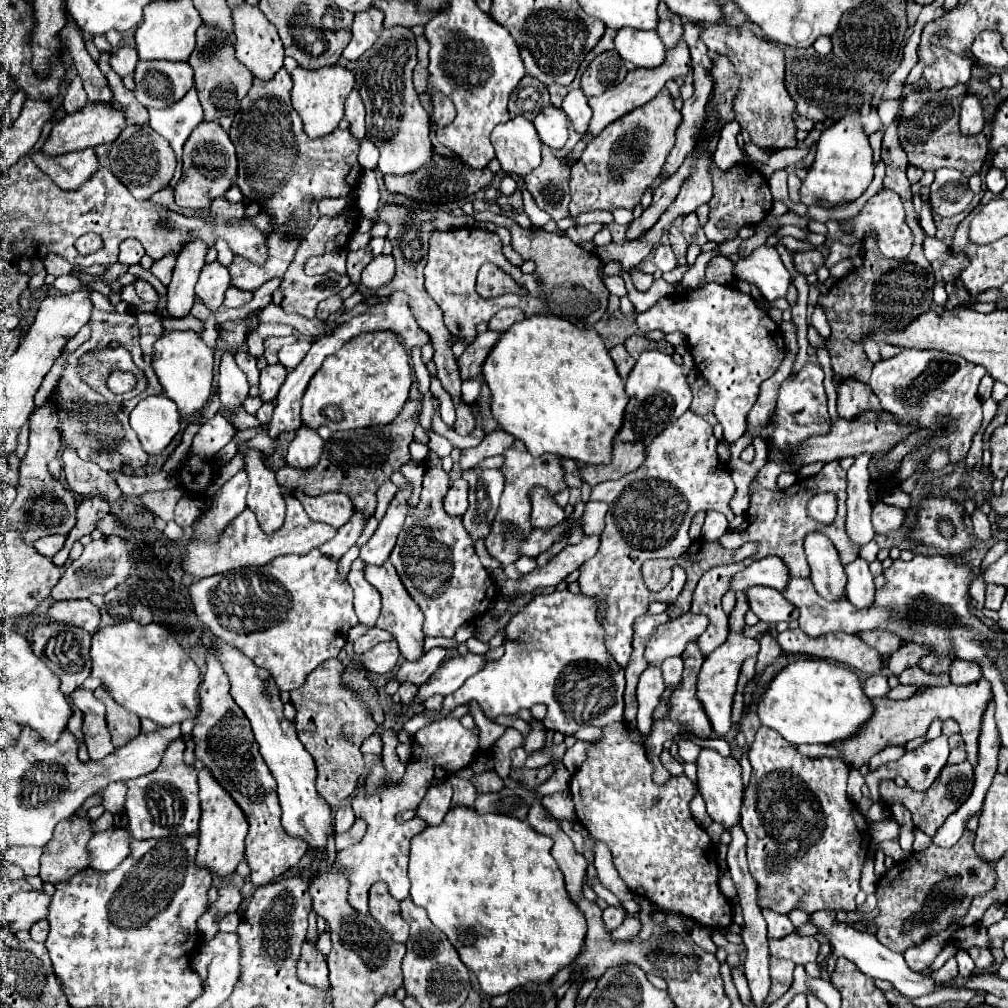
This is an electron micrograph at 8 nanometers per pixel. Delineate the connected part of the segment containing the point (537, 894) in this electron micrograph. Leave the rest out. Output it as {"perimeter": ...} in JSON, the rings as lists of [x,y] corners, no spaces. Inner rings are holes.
{"perimeter":[[[457,805],[457,807],[449,809],[443,823],[427,825],[419,835],[415,835],[411,839],[409,881],[411,881],[411,899],[413,899],[413,903],[427,911],[431,923],[445,933],[445,937],[457,949],[457,953],[459,953],[461,961],[467,965],[467,969],[477,975],[481,991],[491,995],[491,997],[503,995],[503,993],[511,991],[513,987],[519,987],[521,983],[549,981],[559,969],[571,965],[573,959],[577,957],[577,953],[581,951],[581,945],[583,945],[583,939],[585,939],[585,933],[587,933],[587,923],[585,923],[585,917],[581,915],[581,911],[577,909],[577,905],[573,905],[569,895],[565,895],[563,875],[561,875],[555,859],[551,857],[551,847],[553,847],[553,839],[533,831],[527,821],[509,819],[505,815],[479,815],[473,807],[463,807],[463,805]]]}

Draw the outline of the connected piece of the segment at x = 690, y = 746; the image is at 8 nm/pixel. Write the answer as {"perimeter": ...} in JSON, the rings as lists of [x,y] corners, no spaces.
{"perimeter":[[[683,739],[679,751],[681,751],[681,759],[685,763],[697,763],[697,755],[701,753],[701,747],[695,745],[691,739]]]}

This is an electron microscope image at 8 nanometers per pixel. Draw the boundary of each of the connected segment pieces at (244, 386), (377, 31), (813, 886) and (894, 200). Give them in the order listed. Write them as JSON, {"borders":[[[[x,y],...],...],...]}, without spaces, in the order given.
{"borders":[[[[225,349],[221,363],[219,363],[219,393],[221,393],[221,403],[231,409],[241,405],[241,401],[249,393],[249,383],[245,379],[245,373],[237,367],[233,351]]],[[[369,9],[355,13],[355,23],[351,29],[351,41],[343,51],[343,57],[349,61],[357,61],[373,43],[379,39],[383,27],[385,13],[381,9]]],[[[759,727],[748,759],[753,773],[743,797],[741,827],[747,835],[747,861],[757,883],[757,903],[761,903],[763,909],[773,909],[777,913],[789,913],[793,909],[805,913],[819,909],[857,911],[855,895],[861,889],[859,879],[869,849],[869,833],[865,817],[845,793],[849,777],[847,763],[837,757],[803,757],[777,731],[767,727]]],[[[881,189],[877,195],[873,195],[863,205],[863,209],[857,215],[853,215],[849,219],[843,219],[841,223],[849,225],[847,233],[851,233],[853,237],[857,237],[857,241],[861,241],[861,243],[865,243],[869,237],[875,237],[881,253],[885,257],[889,257],[889,259],[903,259],[911,251],[913,235],[911,235],[911,229],[905,223],[903,203],[901,203],[901,197],[895,191],[891,191],[891,189]]]]}

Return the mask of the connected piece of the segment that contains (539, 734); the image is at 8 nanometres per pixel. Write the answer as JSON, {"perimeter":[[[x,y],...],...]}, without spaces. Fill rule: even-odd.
{"perimeter":[[[533,721],[531,723],[531,733],[525,737],[523,741],[523,749],[527,753],[535,753],[535,751],[541,751],[545,747],[545,727],[541,721]]]}

